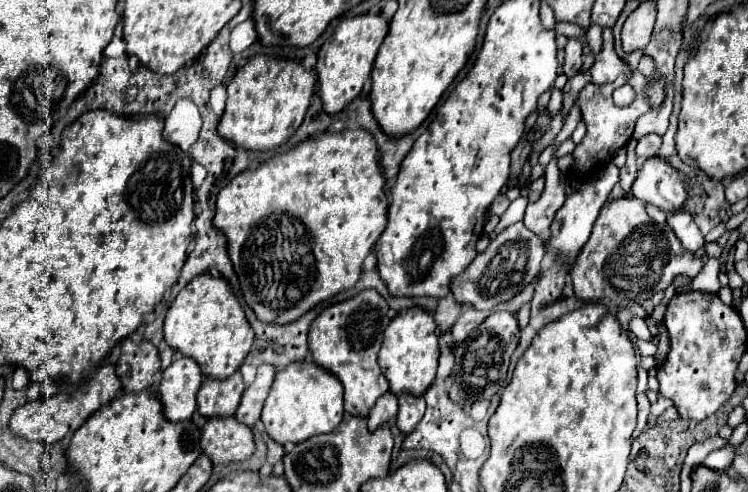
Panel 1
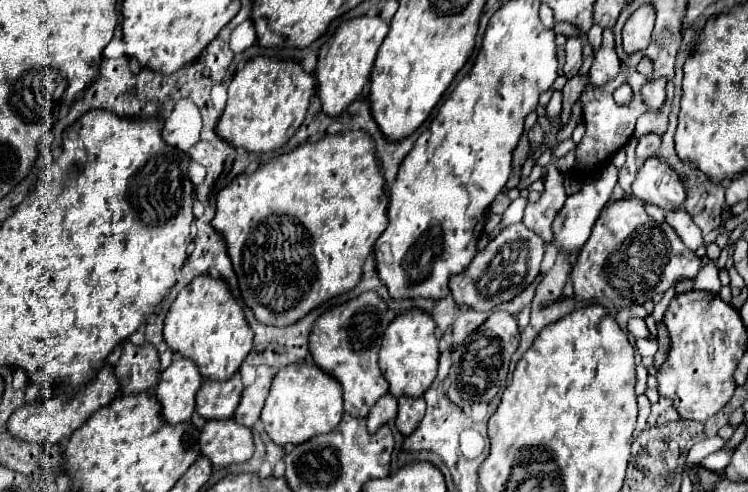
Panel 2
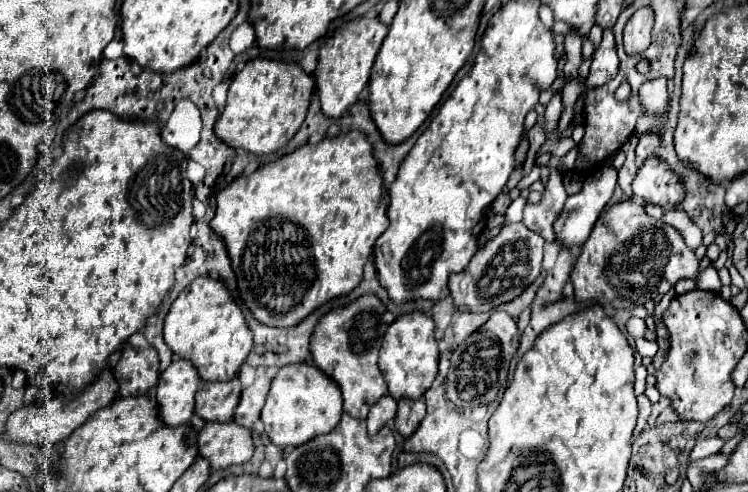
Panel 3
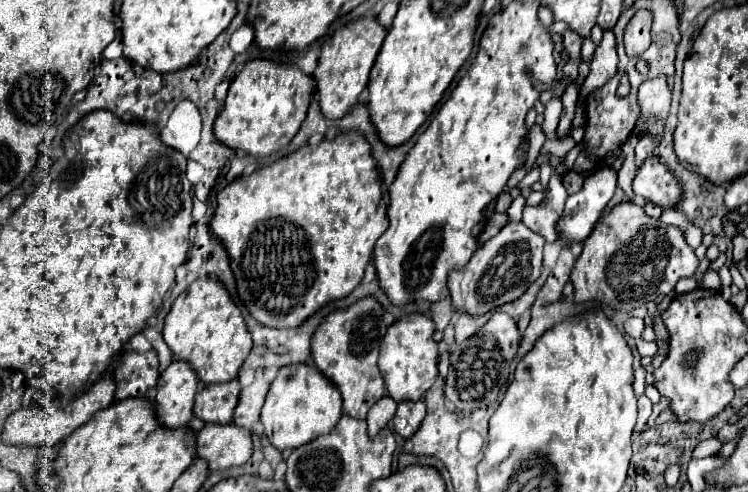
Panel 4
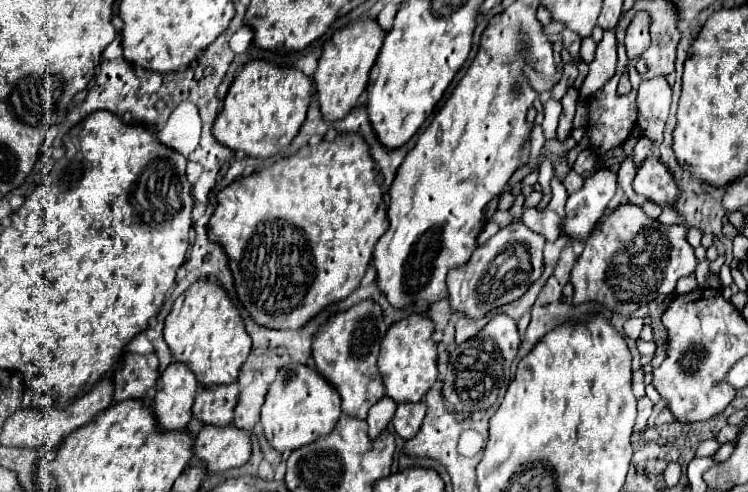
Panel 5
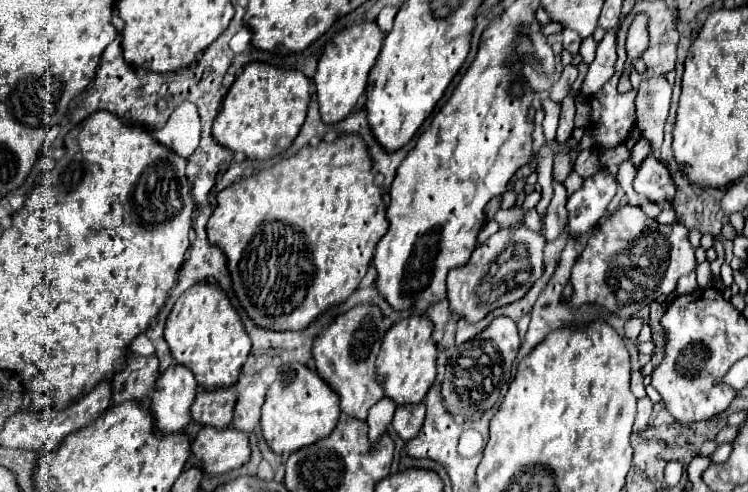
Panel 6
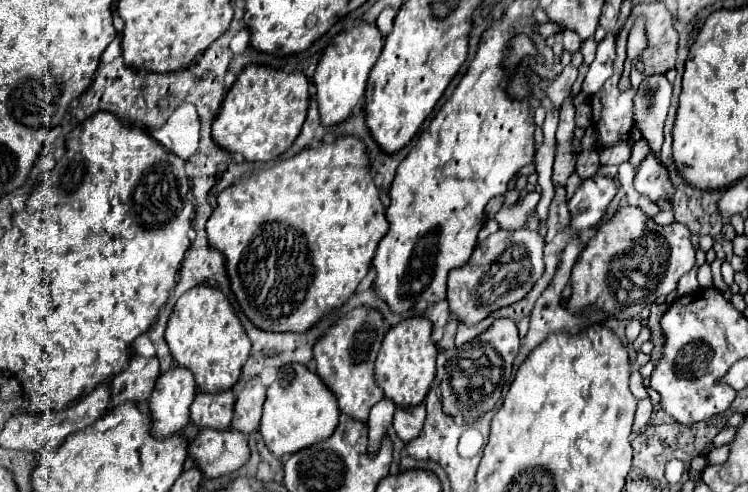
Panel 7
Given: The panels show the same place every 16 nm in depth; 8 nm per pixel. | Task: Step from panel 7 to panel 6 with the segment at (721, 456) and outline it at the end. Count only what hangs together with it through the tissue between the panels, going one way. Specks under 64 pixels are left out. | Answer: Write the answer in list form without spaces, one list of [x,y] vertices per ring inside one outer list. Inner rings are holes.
[[[731,443],[723,444],[710,455],[710,459],[716,464],[722,464],[729,458],[731,451]]]

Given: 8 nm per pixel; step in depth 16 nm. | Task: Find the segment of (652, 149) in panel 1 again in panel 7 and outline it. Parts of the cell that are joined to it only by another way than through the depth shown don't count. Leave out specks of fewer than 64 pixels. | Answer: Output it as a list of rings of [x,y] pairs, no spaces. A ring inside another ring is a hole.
[[[642,138],[642,140],[638,140],[638,142],[632,146],[632,156],[630,156],[632,166],[634,166],[634,168],[638,168],[638,166],[640,166],[640,162],[642,162],[648,154],[652,154],[652,150],[648,148],[646,140],[644,140],[644,138]]]

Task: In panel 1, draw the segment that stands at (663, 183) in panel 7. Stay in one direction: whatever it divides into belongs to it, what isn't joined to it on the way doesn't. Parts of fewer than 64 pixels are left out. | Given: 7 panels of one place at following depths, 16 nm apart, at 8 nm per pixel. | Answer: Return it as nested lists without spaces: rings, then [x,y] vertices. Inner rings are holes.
[[[654,156],[640,168],[632,184],[632,194],[664,212],[678,212],[684,208],[684,200],[688,200],[688,176],[664,158]]]

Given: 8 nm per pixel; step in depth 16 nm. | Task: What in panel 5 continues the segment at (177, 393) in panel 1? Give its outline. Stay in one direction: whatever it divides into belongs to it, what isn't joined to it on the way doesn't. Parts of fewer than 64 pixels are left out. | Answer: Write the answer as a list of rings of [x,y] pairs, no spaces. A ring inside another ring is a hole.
[[[172,362],[156,382],[154,412],[160,428],[184,428],[192,418],[192,404],[198,384],[186,364]]]

